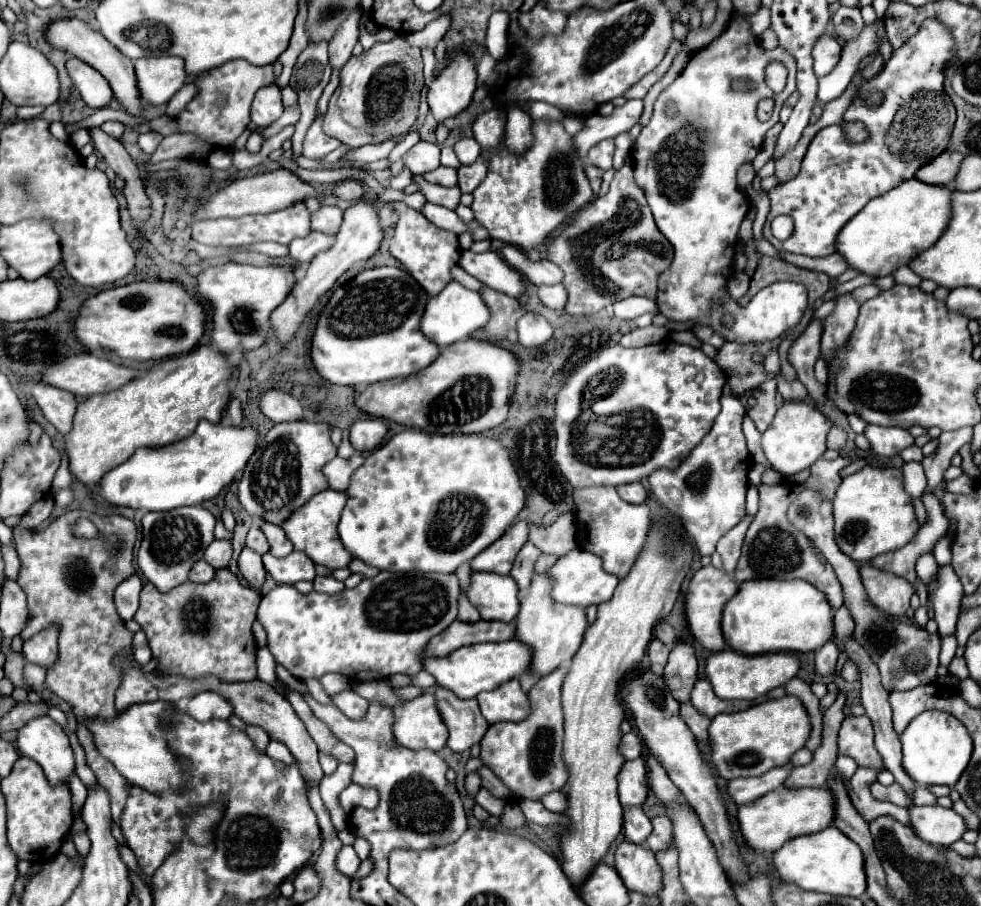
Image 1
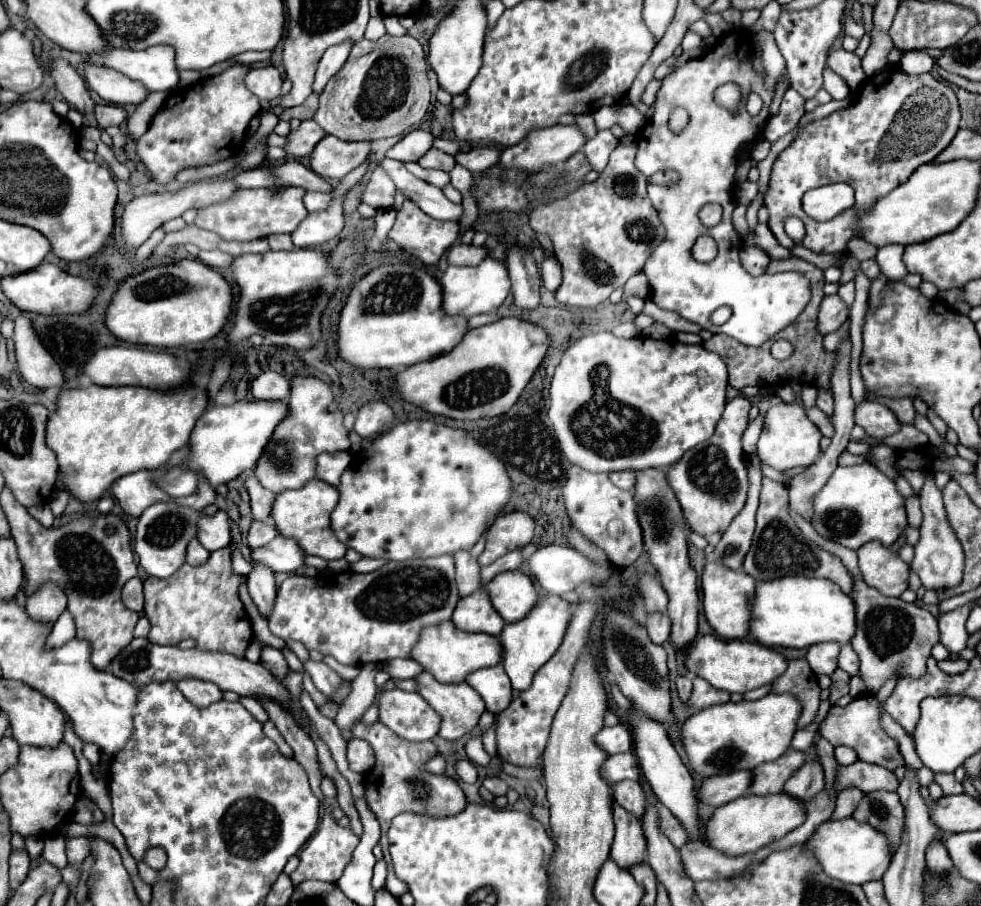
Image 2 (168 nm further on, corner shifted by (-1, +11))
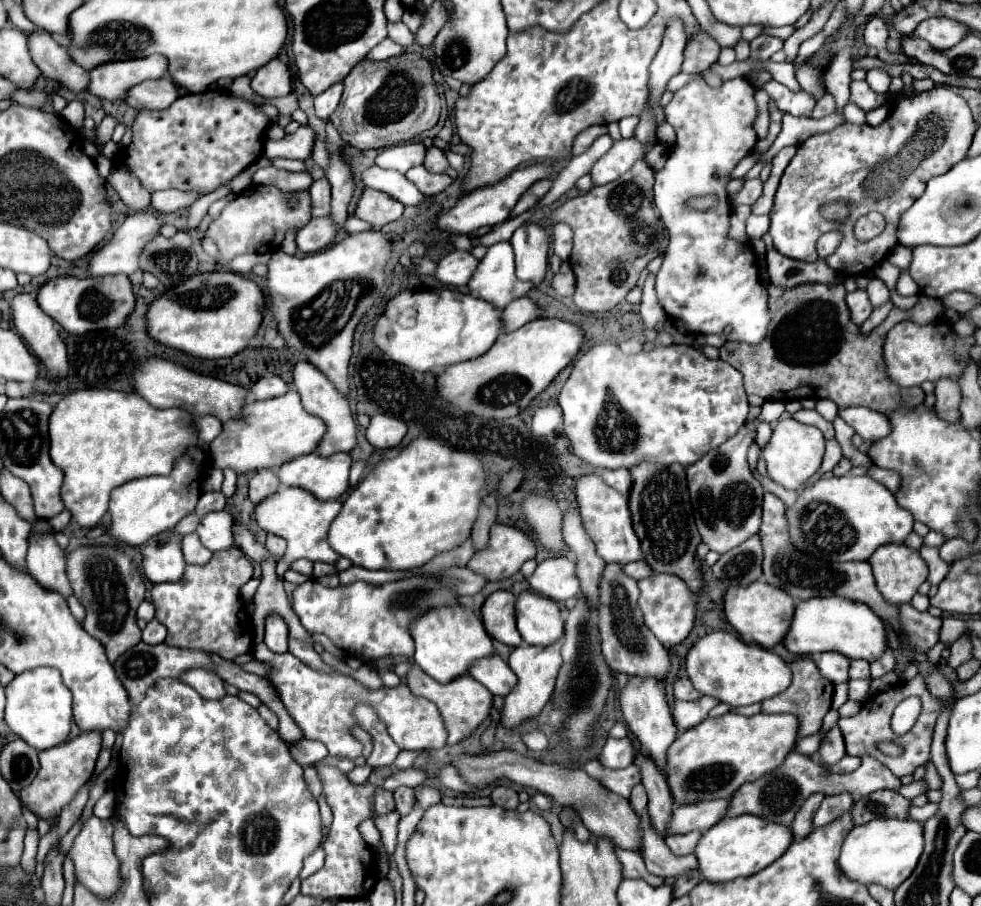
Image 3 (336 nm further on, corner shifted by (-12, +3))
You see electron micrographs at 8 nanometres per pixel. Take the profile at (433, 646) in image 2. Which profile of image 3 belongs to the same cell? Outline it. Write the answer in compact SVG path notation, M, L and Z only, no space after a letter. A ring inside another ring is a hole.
M461 604L429 610L429 614L423 614L417 622L413 622L411 634L415 640L413 662L441 684L469 674L473 662L495 654L493 640L481 626L481 618L473 610L463 608Z

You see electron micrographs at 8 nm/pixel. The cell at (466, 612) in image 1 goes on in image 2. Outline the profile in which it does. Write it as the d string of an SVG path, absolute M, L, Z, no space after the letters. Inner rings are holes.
M484 534L482 538L470 548L470 550L460 550L454 554L456 562L456 584L460 590L460 596L468 596L474 590L480 588L480 566L478 566L478 556L484 550Z

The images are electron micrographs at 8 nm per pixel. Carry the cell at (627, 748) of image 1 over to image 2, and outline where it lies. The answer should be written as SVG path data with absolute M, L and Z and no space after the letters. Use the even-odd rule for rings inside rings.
M616 724L612 728L602 728L596 734L596 744L606 752L606 754L620 754L620 752L630 752L632 750L632 736L626 728L626 724Z

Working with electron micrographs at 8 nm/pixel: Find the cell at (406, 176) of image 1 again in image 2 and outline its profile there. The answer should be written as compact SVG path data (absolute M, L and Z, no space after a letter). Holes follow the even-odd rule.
M376 168L360 194L360 202L376 210L388 210L394 204L394 194L396 194L396 186L390 180L390 176L382 168Z

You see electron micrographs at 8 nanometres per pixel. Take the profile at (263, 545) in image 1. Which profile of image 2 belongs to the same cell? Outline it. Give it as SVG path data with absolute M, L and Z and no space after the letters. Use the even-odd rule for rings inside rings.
M254 520L252 526L250 526L250 532L248 532L248 546L250 546L250 548L264 546L264 544L268 544L270 540L274 540L276 534L278 534L276 526L272 526L272 524L268 524L268 522Z

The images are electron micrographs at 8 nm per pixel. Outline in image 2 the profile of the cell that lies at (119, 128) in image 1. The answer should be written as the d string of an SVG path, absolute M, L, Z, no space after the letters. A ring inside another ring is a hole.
M96 104L94 114L96 114L96 122L98 122L100 130L104 130L108 126L120 126L126 120L126 112L112 104Z

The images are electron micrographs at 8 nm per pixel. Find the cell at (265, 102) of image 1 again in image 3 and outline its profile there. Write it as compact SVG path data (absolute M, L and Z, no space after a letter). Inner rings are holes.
M277 58L267 62L267 66L261 66L255 72L251 88L263 98L281 98L291 94L291 76L287 66Z

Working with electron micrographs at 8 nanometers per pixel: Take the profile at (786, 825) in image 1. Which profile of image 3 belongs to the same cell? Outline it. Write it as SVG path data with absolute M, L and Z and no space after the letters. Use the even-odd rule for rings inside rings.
M741 814L735 818L723 818L713 828L709 828L701 836L695 856L699 860L699 868L705 880L727 882L763 870L765 866L773 864L773 860L777 860L781 854L785 854L785 850L791 844L793 844L793 832L789 826L769 822L753 814Z

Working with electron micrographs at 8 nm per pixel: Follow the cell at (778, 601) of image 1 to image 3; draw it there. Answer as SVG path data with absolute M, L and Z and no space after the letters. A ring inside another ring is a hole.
M813 596L795 606L793 620L783 646L795 656L809 656L815 652L841 652L847 658L865 658L871 662L885 650L885 626L879 616L863 602L849 602L841 596Z

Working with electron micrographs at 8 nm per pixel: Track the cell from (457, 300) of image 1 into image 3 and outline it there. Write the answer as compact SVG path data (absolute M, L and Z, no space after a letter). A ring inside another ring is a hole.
M499 242L489 246L467 288L471 296L503 310L509 302L525 296L533 286L529 286L529 282L519 282L515 276L513 248L509 242Z

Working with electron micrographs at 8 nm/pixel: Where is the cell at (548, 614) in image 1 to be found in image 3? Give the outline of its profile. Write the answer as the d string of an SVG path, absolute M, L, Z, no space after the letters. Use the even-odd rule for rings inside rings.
M559 638L557 642L553 642L551 646L529 646L529 644L521 644L519 648L515 648L509 656L509 668L517 674L519 682L515 686L515 690L505 698L505 706L501 712L501 724L507 728L517 728L523 722L535 718L541 708L547 704L547 700L553 694L555 688L555 680L561 668L561 646L563 646L565 638Z

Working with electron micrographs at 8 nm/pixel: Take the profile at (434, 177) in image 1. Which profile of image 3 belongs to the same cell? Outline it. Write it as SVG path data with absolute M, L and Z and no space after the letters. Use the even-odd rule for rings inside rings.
M433 146L433 148L427 150L427 156L425 156L423 166L425 166L429 172L433 172L433 174L445 174L447 168L449 168L449 162L447 162L445 152Z

